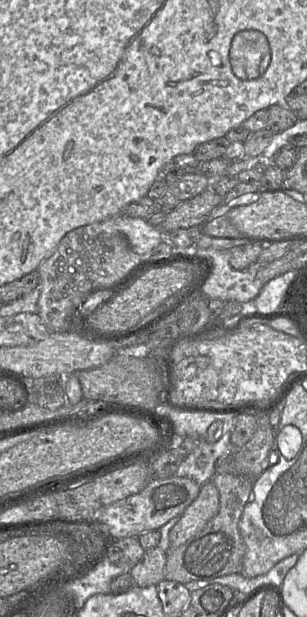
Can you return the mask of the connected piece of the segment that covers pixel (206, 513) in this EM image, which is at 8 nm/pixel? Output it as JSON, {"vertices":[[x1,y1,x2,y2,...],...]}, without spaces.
{"vertices":[[212,481,207,482,201,486,197,498,185,509,179,521,170,530,170,547,176,549,202,531,218,510,218,489]]}

